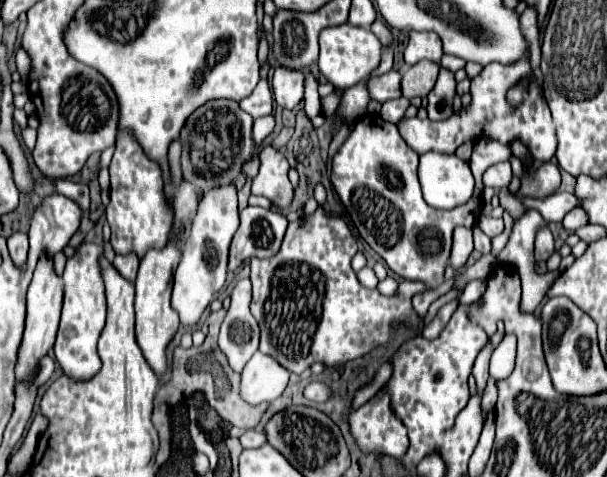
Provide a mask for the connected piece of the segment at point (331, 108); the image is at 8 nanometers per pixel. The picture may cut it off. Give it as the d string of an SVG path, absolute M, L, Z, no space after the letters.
M334 91L328 97L322 97L322 115L326 118L333 116L337 111L338 103L340 103L340 91Z

